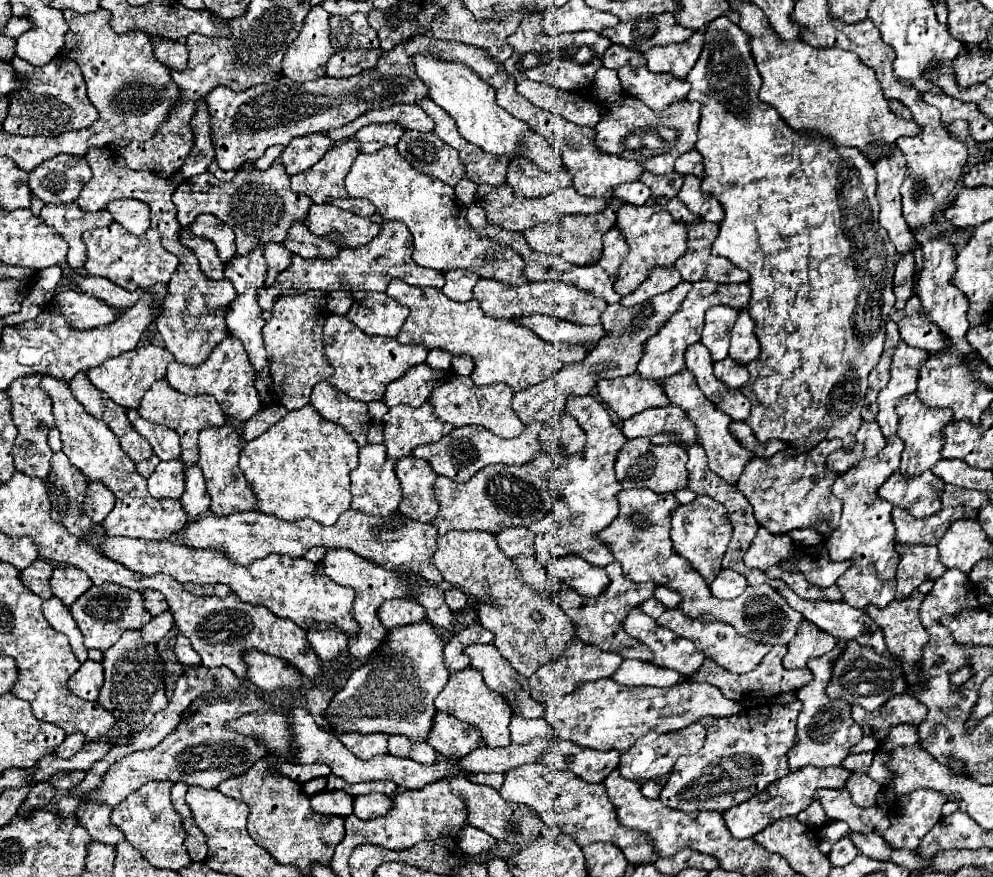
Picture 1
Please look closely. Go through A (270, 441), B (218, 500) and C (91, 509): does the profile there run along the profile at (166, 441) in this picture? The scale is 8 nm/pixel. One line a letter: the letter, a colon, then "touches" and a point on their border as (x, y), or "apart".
A: apart
B: apart
C: apart

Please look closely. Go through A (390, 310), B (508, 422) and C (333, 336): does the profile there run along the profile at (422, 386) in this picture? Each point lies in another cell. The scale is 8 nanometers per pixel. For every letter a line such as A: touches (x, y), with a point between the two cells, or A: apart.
A: apart
B: touches (436, 386)
C: touches (399, 377)

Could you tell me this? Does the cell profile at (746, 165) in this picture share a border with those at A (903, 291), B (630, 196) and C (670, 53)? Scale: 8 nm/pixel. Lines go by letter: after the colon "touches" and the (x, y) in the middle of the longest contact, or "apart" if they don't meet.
A: touches (892, 283)
B: apart
C: touches (700, 54)

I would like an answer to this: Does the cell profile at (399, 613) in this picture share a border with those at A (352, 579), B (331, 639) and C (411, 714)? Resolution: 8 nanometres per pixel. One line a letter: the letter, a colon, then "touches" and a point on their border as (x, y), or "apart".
A: touches (383, 602)
B: apart
C: touches (416, 622)

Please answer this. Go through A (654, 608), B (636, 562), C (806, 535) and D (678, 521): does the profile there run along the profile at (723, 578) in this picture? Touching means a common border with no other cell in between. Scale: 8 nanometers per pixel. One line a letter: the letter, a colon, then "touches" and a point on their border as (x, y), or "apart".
A: apart
B: touches (724, 598)
C: apart
D: touches (716, 576)

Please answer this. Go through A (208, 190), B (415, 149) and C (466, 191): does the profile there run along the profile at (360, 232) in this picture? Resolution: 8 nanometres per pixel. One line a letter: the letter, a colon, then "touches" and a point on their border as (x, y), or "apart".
A: touches (307, 211)
B: apart
C: apart

